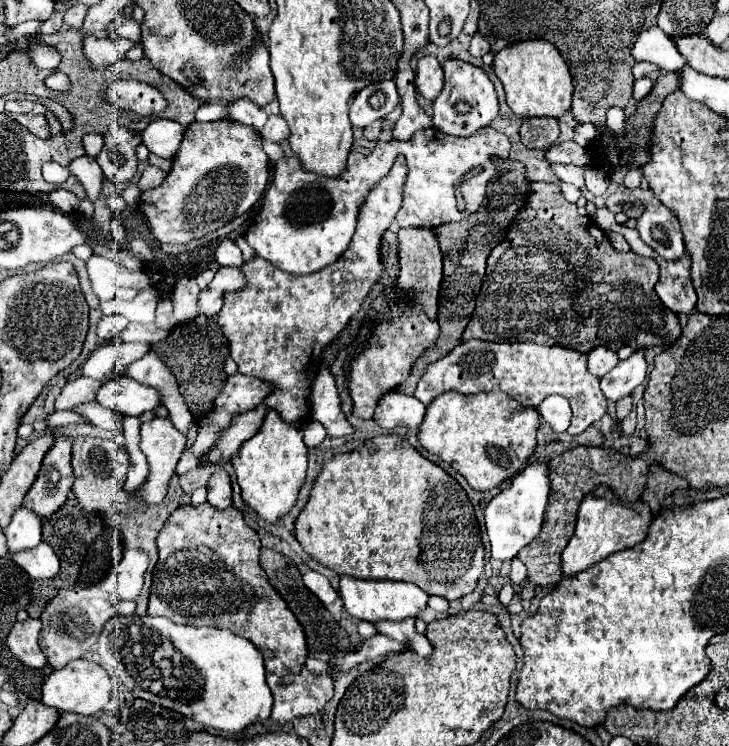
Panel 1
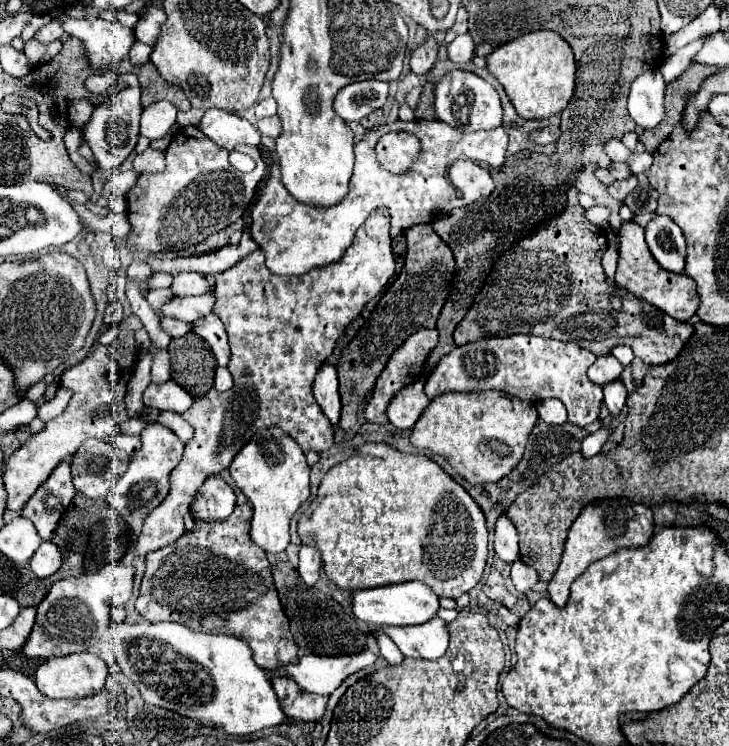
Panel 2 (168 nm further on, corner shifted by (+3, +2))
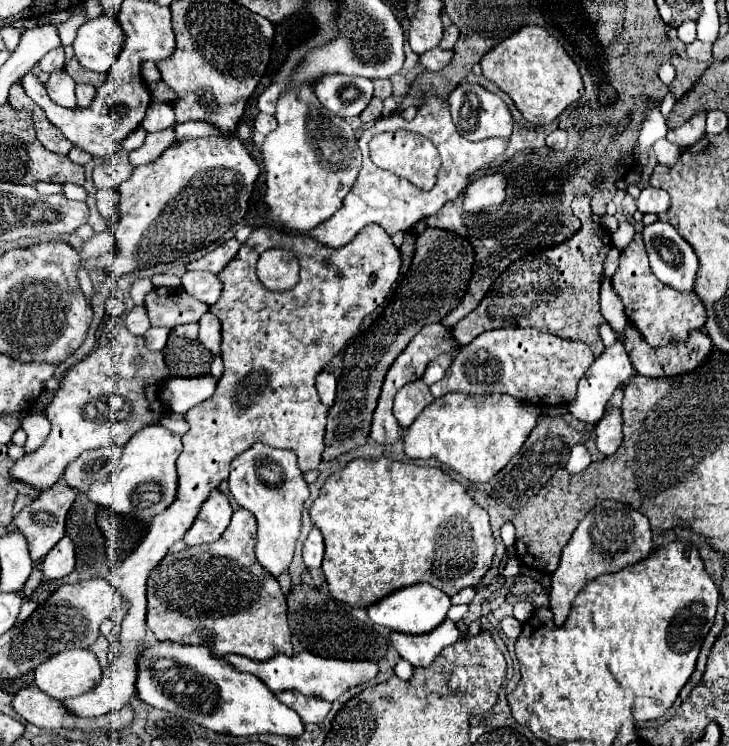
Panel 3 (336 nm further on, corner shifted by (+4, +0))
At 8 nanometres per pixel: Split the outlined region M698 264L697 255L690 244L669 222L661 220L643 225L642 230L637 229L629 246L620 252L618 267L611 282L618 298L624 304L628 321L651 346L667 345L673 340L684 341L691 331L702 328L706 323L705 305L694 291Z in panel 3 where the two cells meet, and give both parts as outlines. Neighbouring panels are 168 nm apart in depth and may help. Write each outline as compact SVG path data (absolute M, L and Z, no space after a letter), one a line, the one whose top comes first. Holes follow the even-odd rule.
M657 220L647 226L643 225L641 231L648 255L648 263L650 263L650 270L653 271L655 277L666 286L680 290L680 292L694 291L699 261L690 244L679 235L679 232L669 222Z
M639 229L635 231L629 246L620 252L618 267L611 282L624 304L628 321L653 347L667 345L673 340L684 341L691 331L702 328L707 321L705 305L695 291L680 292L655 277L650 270L642 231Z

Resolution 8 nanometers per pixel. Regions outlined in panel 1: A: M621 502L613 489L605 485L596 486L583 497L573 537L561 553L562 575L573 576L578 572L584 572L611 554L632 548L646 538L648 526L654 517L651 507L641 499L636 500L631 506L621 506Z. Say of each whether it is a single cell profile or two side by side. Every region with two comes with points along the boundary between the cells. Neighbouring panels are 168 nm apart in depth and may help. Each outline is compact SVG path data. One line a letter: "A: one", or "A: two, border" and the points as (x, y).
A: one

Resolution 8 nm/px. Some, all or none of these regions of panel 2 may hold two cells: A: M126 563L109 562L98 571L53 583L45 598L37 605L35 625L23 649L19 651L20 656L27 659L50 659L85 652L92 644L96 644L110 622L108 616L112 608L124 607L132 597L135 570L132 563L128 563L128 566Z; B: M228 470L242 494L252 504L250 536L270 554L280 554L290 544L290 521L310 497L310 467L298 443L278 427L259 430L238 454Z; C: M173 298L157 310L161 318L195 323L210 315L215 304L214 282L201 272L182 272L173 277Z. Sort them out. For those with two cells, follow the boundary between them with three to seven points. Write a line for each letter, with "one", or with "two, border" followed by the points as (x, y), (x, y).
A: one
B: one
C: two, border (212, 291), (199, 295), (173, 296)

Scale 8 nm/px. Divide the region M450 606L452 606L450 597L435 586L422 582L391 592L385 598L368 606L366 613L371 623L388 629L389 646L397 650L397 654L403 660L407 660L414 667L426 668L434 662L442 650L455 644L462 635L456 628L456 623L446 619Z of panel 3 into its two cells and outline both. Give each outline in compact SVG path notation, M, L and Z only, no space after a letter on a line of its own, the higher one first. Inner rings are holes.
M422 582L391 592L385 598L368 606L366 613L371 623L381 628L386 627L389 632L423 635L426 632L431 632L434 628L438 628L439 624L443 623L450 606L452 606L450 597L435 588L435 586Z
M445 619L431 632L423 635L408 635L390 631L388 636L389 646L397 650L403 660L407 660L414 667L426 668L434 662L442 650L455 644L462 633L456 628L456 623Z

